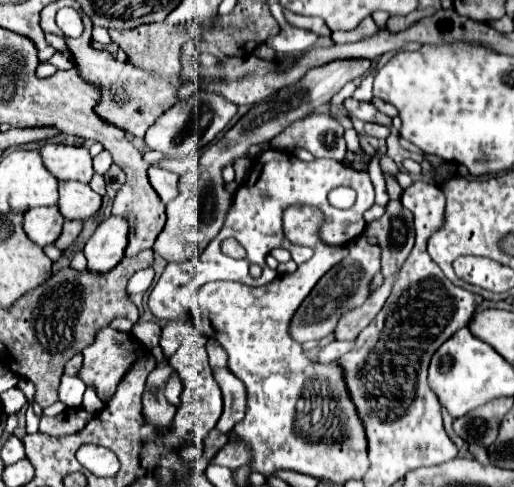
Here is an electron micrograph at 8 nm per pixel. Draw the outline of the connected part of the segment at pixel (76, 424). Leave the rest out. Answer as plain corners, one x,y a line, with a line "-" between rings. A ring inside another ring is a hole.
70,409
70,411
60,413
58,417
42,417
40,431
48,435
70,435
84,429
84,425
88,425
90,419
92,415
88,411

